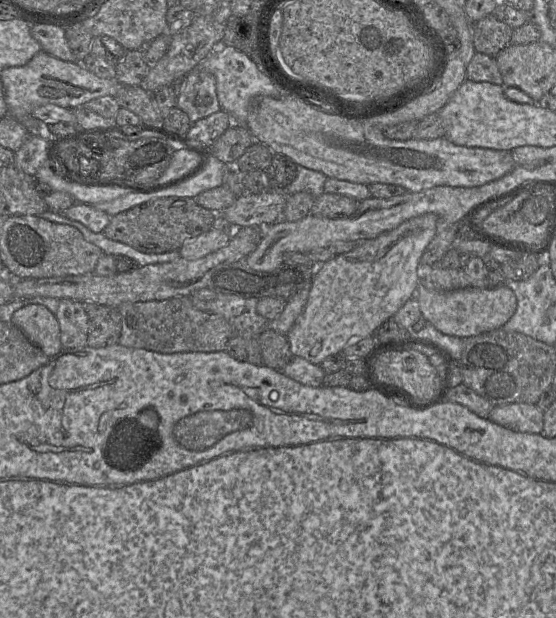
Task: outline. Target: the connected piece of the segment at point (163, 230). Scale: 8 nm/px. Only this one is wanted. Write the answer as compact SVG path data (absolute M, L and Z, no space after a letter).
M166 197L150 200L110 217L103 234L114 241L149 254L179 250L188 240L212 229L216 213L196 203L194 198Z

